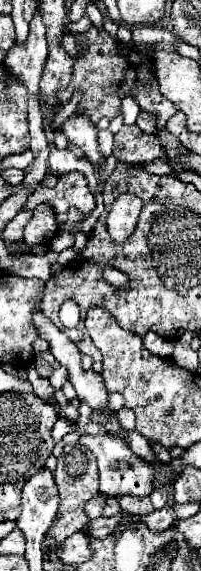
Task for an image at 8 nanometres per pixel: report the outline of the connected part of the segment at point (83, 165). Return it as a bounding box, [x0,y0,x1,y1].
[49,147,97,181]

